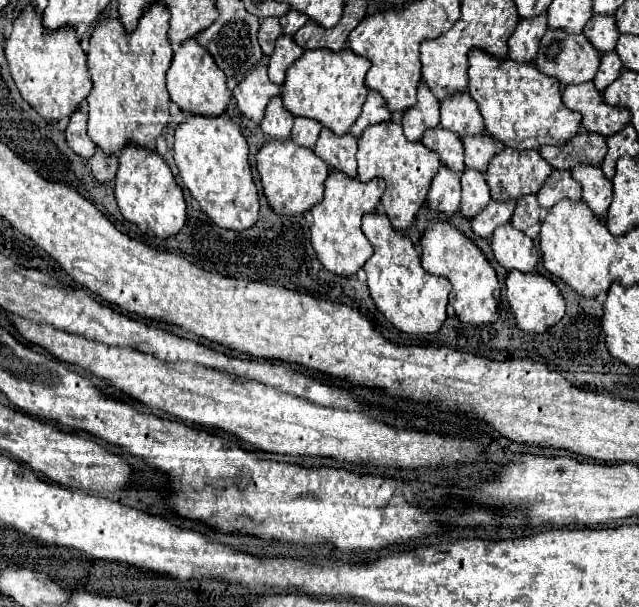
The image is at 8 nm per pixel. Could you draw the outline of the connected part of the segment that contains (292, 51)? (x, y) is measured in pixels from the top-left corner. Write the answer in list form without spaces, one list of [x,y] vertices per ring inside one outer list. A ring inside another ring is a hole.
[[[282,34],[276,40],[274,54],[270,56],[270,62],[268,62],[268,76],[270,76],[270,80],[274,84],[282,86],[282,82],[286,78],[286,70],[296,62],[298,56],[302,56],[302,48],[294,42],[292,36]]]

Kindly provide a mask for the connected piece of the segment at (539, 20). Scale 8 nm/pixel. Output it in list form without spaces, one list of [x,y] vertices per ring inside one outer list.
[[[546,14],[520,20],[516,32],[508,40],[508,48],[510,48],[508,56],[514,62],[532,62],[538,54],[538,46],[544,32],[546,32]]]

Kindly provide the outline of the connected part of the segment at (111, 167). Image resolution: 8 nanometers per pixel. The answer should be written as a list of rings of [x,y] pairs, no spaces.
[[[96,150],[96,154],[88,160],[94,178],[100,184],[108,184],[114,180],[116,176],[116,168],[118,168],[118,156],[106,156],[102,150]]]

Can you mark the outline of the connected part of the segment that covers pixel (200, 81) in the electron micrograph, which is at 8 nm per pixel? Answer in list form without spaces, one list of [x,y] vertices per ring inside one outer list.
[[[192,38],[178,46],[172,58],[172,66],[166,76],[166,88],[170,100],[178,104],[180,110],[188,110],[196,116],[222,116],[232,100],[232,92],[226,88],[226,76],[218,70],[212,56]]]

